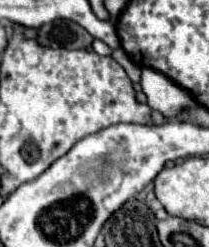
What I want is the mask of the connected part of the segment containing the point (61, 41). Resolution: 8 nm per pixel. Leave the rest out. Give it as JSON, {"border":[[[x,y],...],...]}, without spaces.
{"border":[[[57,20],[53,24],[45,24],[39,28],[39,36],[35,38],[39,46],[49,46],[49,48],[89,48],[93,42],[93,36],[77,26],[75,22],[65,22]]]}

